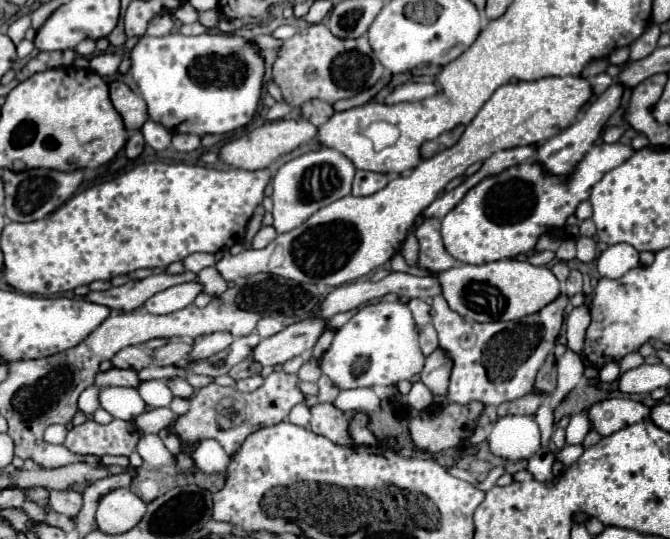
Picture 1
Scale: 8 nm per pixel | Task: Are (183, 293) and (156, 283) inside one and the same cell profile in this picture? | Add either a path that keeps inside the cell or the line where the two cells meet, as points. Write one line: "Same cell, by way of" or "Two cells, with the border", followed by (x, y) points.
Two cells, with the border (142, 308), (144, 302), (158, 294), (158, 292), (163, 292), (178, 284), (197, 281)

